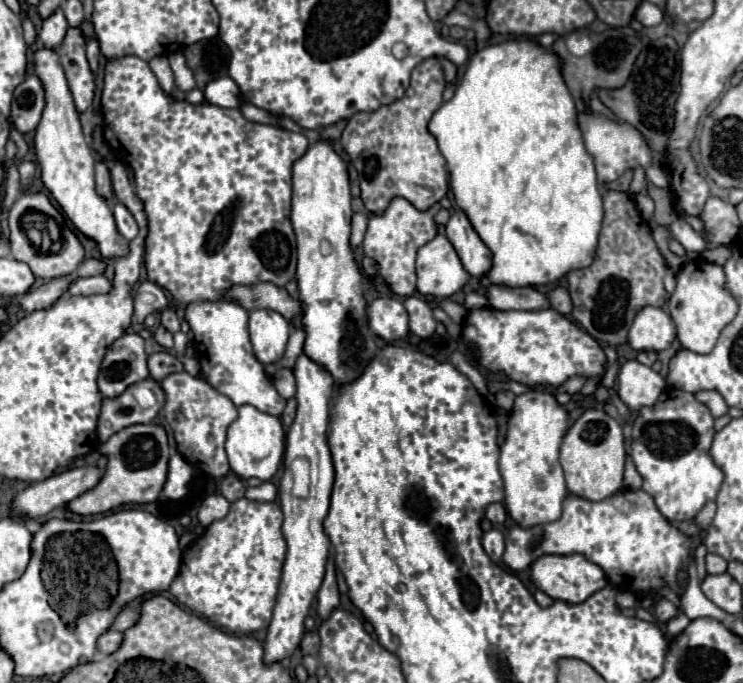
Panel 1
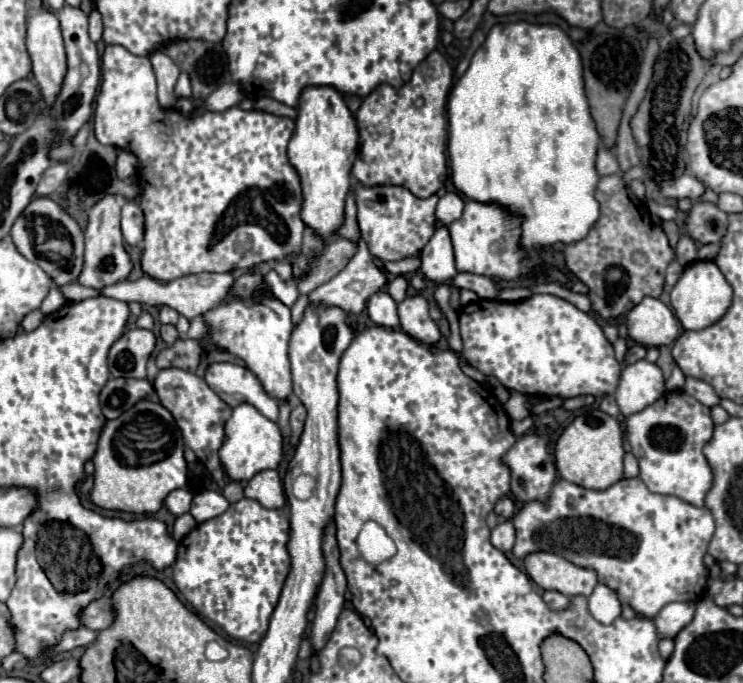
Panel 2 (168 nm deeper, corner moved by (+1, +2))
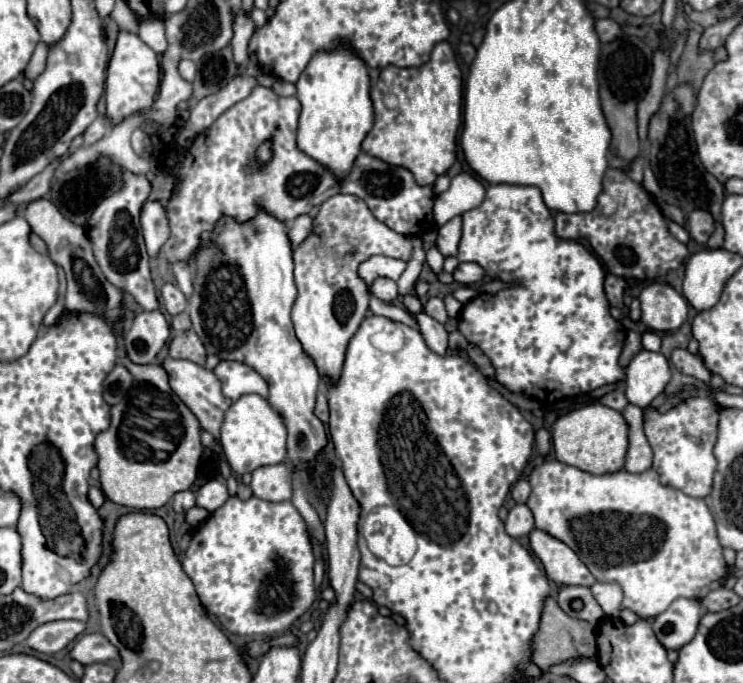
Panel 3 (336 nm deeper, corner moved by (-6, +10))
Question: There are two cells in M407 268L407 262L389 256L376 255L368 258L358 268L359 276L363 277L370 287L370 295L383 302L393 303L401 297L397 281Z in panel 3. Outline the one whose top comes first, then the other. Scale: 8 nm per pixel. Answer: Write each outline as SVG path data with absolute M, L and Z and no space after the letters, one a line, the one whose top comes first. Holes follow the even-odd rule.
M376 255L368 258L358 268L359 276L363 277L367 285L371 285L376 278L391 278L399 281L403 271L407 268L407 262L389 256Z
M376 278L369 287L370 295L383 302L393 303L396 298L401 297L400 292L398 292L397 281L391 280L391 278Z

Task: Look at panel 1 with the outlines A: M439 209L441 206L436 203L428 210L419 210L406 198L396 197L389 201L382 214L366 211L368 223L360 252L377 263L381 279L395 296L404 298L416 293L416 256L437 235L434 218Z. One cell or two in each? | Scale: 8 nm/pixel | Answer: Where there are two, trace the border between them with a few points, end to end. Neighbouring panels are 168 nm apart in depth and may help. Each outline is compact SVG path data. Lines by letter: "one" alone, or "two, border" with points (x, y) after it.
A: one

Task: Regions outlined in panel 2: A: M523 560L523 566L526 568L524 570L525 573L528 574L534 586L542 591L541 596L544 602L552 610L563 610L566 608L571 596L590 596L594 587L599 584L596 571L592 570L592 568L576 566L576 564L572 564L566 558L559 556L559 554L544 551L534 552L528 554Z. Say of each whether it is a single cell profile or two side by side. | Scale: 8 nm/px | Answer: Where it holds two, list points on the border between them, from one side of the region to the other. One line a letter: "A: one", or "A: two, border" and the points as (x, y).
A: two, border (542, 591), (545, 589), (555, 590), (564, 593), (568, 597)

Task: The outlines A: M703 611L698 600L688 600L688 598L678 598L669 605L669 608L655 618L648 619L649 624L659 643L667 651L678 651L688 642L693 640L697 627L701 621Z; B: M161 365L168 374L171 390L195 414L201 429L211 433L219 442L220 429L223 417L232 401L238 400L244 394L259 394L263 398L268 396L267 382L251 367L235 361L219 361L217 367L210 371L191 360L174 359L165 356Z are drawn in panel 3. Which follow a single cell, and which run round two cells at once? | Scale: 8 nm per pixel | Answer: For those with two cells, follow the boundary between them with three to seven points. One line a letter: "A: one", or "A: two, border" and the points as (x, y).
A: one
B: two, border (212, 370), (221, 385), (222, 393), (232, 400)

